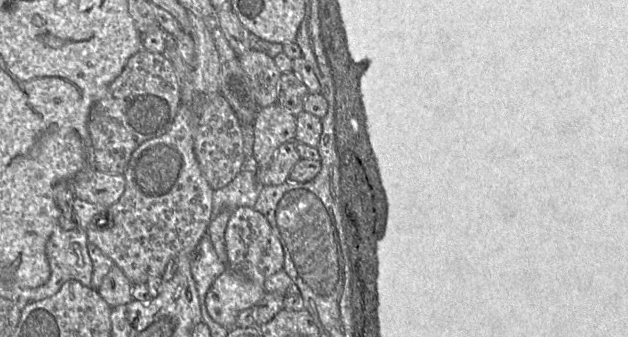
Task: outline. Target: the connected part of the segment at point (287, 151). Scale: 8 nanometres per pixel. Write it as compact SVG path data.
M297 141L282 144L274 153L272 162L267 167L257 167L256 180L263 186L280 185L288 181L289 174L301 159L295 148Z

